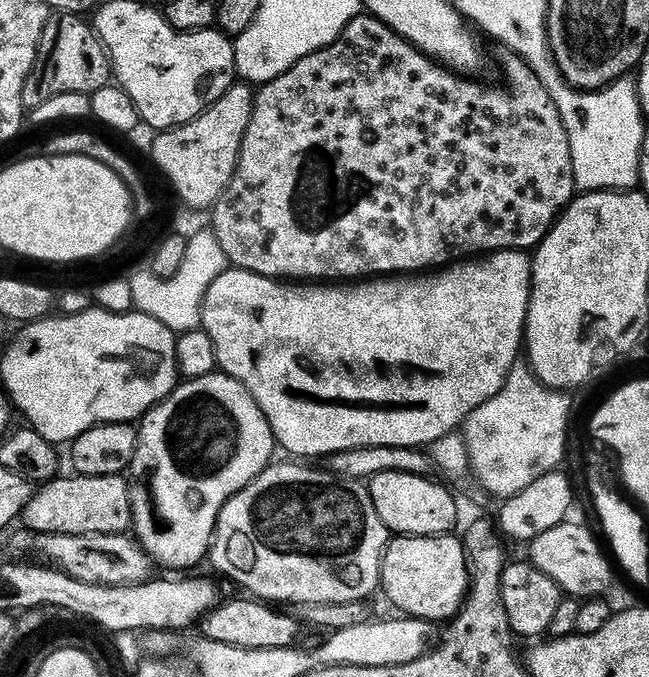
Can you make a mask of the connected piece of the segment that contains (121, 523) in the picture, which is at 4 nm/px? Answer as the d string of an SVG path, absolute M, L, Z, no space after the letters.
M57 475L33 491L22 511L23 527L32 532L57 532L79 536L115 532L124 534L129 531L132 522L132 498L129 481L123 475L64 475Z

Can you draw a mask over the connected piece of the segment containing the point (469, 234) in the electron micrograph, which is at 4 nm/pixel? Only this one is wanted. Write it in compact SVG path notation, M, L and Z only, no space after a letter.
M358 14L341 30L340 37L334 42L317 46L310 54L298 58L298 62L294 62L294 66L290 66L282 74L270 78L265 84L259 85L252 97L250 122L246 122L246 130L242 134L242 142L232 177L210 209L210 215L212 215L210 231L218 238L218 246L222 246L225 261L229 265L245 268L248 272L256 272L259 276L291 278L296 282L336 282L341 278L372 278L377 274L420 274L425 270L436 270L441 266L475 257L481 250L535 249L542 237L552 229L552 223L564 211L565 206L574 195L575 182L571 176L570 143L567 141L566 129L562 124L562 118L559 117L558 109L547 94L546 86L542 86L542 82L534 74L534 70L530 70L530 66L520 56L508 54L505 57L504 80L508 83L508 88L491 88L488 84L479 84L476 80L468 80L472 78L464 74L457 74L443 63L433 60L432 57L415 48L409 40L402 39L393 28L386 26L378 17L371 14Z

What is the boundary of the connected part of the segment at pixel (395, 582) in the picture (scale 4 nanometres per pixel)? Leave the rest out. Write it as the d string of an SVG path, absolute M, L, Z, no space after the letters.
M396 534L388 541L388 545L384 548L384 556L380 559L380 583L379 587L384 588L384 596L393 604L397 613L406 616L417 616L419 620L431 620L433 622L447 621L449 618L456 615L460 610L461 604L464 603L465 595L468 591L468 561L464 554L464 545L461 537L456 534L437 534L435 536L406 536L403 534Z

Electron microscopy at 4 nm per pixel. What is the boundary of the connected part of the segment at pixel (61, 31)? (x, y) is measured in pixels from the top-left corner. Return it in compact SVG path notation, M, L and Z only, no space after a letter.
M53 11L40 35L40 45L30 74L22 86L25 109L37 108L46 98L63 92L98 90L110 80L110 61L95 28L83 15Z

